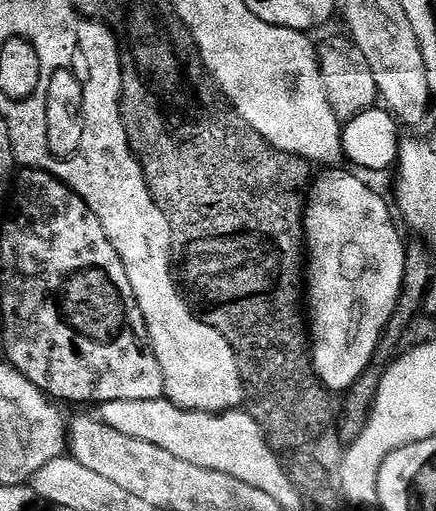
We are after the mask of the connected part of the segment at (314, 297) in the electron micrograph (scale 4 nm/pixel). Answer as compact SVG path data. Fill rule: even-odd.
M327 169L323 176L316 178L314 182L312 182L309 188L309 194L307 196L307 206L305 208L305 214L303 217L303 229L305 232L305 303L306 306L309 308L309 334L311 336L311 359L315 363L315 371L319 374L319 380L327 386L328 391L332 393L346 393L347 390L352 387L357 381L357 377L361 377L361 373L365 373L367 368L372 366L373 360L375 358L375 350L379 348L379 340L383 337L383 331L387 328L387 322L389 321L389 317L393 313L393 309L397 305L397 301L399 300L399 294L401 293L401 281L405 277L405 253L407 252L407 248L405 246L405 239L402 239L399 236L399 231L395 228L395 219L396 216L393 214L391 216L391 211L387 208L387 203L385 200L382 199L381 196L378 195L377 192L374 191L373 188L370 187L369 184L366 183L363 179L358 179L355 175L350 175L347 171L335 171L339 169Z

